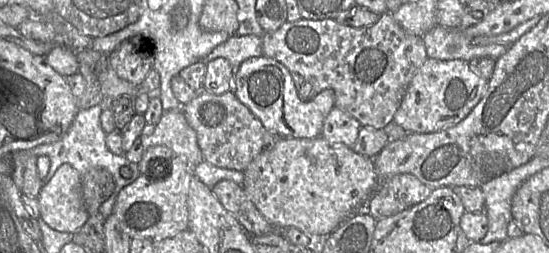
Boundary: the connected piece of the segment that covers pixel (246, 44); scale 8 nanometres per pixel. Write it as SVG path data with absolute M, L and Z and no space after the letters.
M237 34L231 35L224 43L220 44L212 50L212 52L204 59L205 63L212 61L218 57L225 58L235 69L247 59L260 57L263 55L262 37L256 35Z

